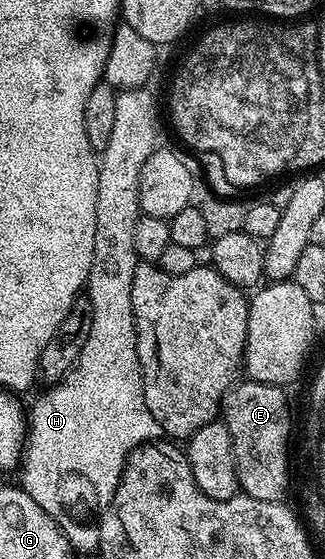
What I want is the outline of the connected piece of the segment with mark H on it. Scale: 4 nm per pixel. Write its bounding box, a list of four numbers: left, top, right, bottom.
[22,86,163,517]

